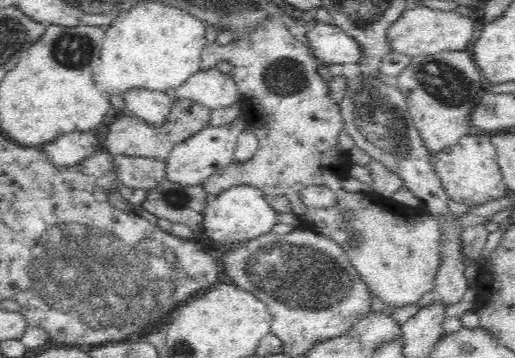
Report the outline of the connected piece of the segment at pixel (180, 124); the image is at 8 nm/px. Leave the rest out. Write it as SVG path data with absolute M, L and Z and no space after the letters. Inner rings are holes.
M176 99L172 103L172 111L170 111L168 119L162 125L150 125L132 113L121 112L112 115L107 121L109 131L103 143L103 148L112 156L154 158L166 162L172 149L178 143L182 143L191 135L204 129L208 126L208 121L210 121L210 109L189 99Z

